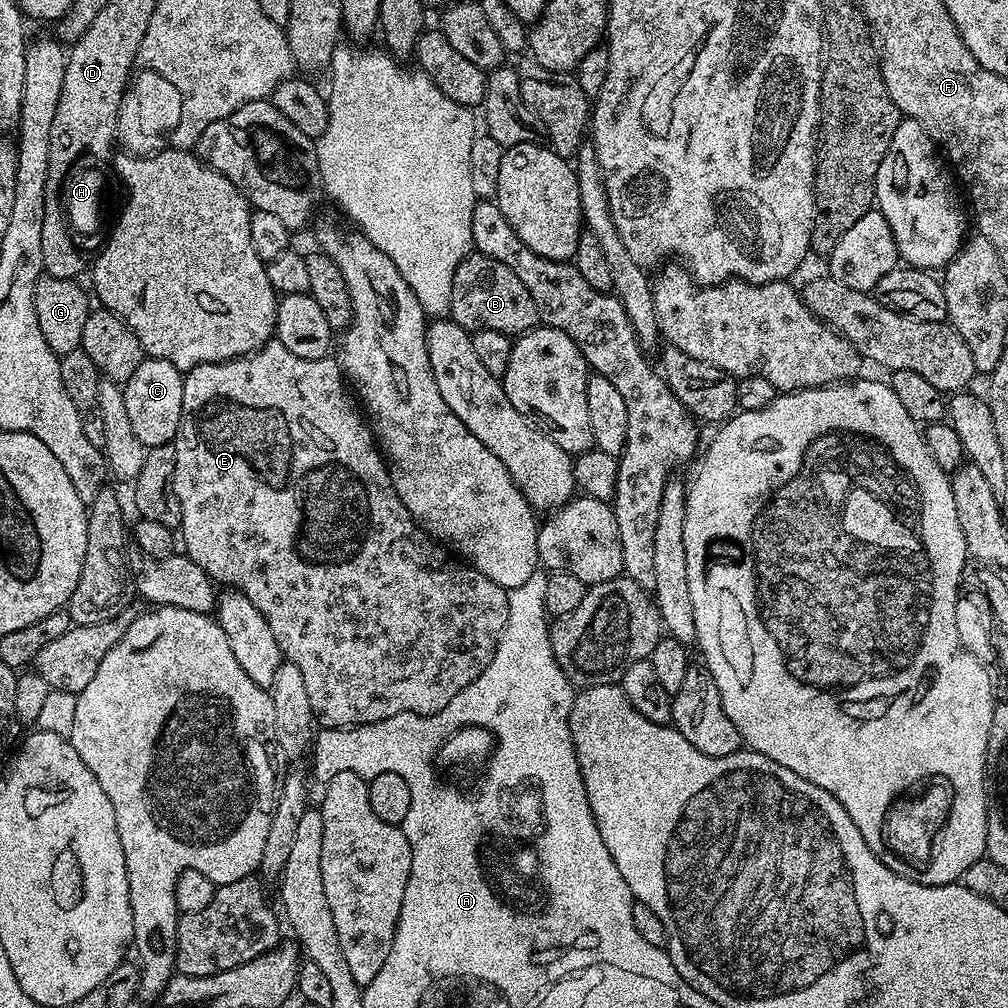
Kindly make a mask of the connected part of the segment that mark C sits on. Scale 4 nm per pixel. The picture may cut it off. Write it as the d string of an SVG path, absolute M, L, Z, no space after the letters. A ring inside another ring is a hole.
M145 358L138 366L138 370L134 370L134 374L130 374L130 378L122 385L131 426L135 436L138 437L138 442L142 442L145 449L175 441L182 418L183 385L181 369L165 360L151 358Z

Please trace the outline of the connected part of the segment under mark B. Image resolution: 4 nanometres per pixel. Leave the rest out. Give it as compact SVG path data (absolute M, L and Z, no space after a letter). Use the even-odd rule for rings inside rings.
M469 254L464 257L458 270L454 270L450 319L470 333L502 330L502 334L515 338L537 327L540 315L534 306L534 298L530 298L530 290L518 282L514 270L506 270L502 262L489 256Z

